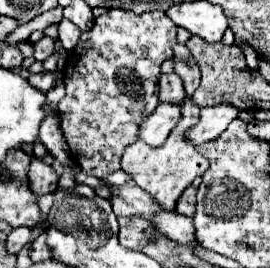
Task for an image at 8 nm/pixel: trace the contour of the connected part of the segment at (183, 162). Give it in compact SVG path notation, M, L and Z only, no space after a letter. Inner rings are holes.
M186 98L182 104L182 118L164 146L150 148L148 144L136 140L132 146L128 146L128 150L122 156L122 170L168 212L174 212L180 194L208 170L208 160L196 150L196 146L192 146L184 138L184 130L188 130L188 126L192 126L192 122L196 122L198 116L200 108L192 102L192 98Z

